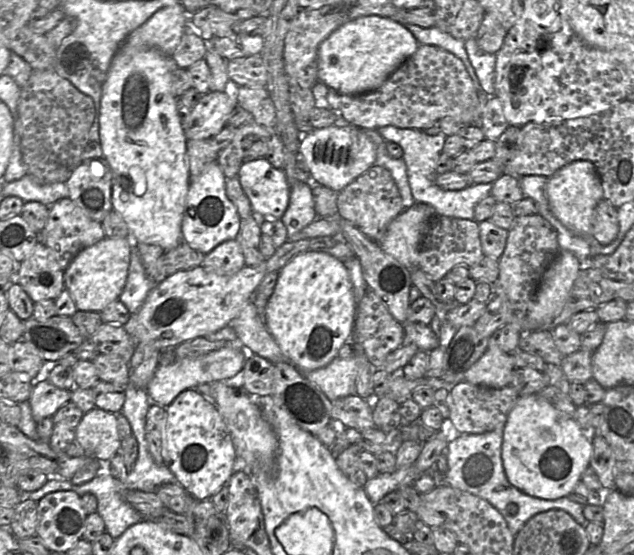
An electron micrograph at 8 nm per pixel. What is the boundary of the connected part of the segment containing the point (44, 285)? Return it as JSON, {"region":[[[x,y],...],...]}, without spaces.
{"region":[[[38,242],[33,251],[17,264],[17,282],[34,303],[55,300],[64,290],[64,270],[45,244]]]}

